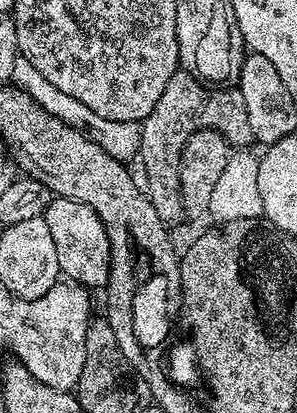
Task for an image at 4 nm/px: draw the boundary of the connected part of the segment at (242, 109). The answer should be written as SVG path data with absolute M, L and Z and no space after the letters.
M181 69L174 74L172 81L168 81L160 101L156 101L156 109L152 109L152 113L141 120L140 126L140 160L142 159L142 167L146 170L144 190L152 201L156 214L160 216L160 221L168 225L184 219L183 204L176 201L174 166L182 163L182 149L194 131L218 131L234 149L246 149L255 142L252 124L248 121L248 108L244 106L244 93L236 89L211 89Z

